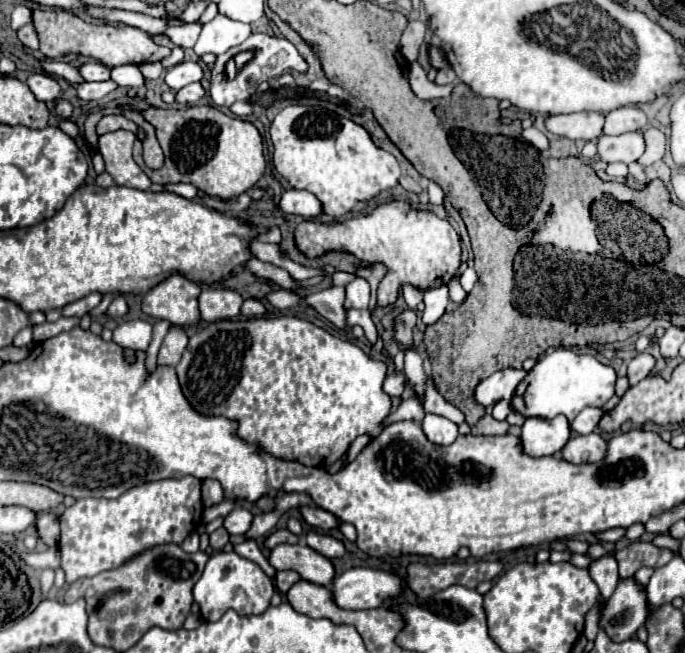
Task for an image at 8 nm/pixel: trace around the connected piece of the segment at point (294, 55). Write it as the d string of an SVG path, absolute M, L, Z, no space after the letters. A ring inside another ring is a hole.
M252 33L242 45L226 51L224 55L218 55L216 65L212 69L212 81L210 81L210 95L212 101L216 105L224 105L230 107L236 101L244 101L250 99L256 91L256 87L272 77L280 77L284 73L308 73L308 63L304 61L304 57L298 53L298 49L288 41L288 39L280 39L280 37L270 37L266 33ZM240 51L254 51L254 57L242 67L242 71L234 69L232 59L240 53Z

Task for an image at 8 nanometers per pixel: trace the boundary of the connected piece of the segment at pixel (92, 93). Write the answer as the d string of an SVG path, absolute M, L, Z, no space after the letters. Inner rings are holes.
M102 81L102 83L82 83L76 87L76 95L78 99L84 99L84 101L94 101L94 99L100 99L108 93L112 93L116 89L116 83L114 81Z

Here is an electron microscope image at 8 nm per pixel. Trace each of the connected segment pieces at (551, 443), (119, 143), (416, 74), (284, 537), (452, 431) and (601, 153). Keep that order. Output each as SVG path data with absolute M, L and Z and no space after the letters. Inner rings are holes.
M530 417L522 425L520 441L524 453L530 457L542 457L542 455L554 455L558 453L570 437L570 425L566 417L554 417L554 419L540 419Z
M116 131L102 135L98 139L98 145L106 163L106 173L110 173L118 185L148 191L152 181L132 159L134 141L136 141L134 133Z
M418 61L410 65L410 87L420 99L436 99L436 97L448 97L454 89L454 85L436 85L426 77L426 71L420 67Z
M282 529L282 531L272 533L272 535L266 539L266 549L276 547L278 543L298 543L298 541L300 541L300 537L298 537L298 535L290 533L288 529Z
M428 413L424 417L422 429L424 429L426 437L436 445L452 445L458 437L458 425L456 423L448 421L446 417L432 415L432 413Z
M626 133L620 137L602 135L598 139L598 157L604 163L632 163L644 153L644 139L640 133Z

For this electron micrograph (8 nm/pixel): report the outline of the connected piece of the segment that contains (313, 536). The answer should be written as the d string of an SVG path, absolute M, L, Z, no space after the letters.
M310 531L306 533L304 537L304 543L308 547L312 547L314 551L318 551L320 555L328 557L328 559L336 559L336 557L342 557L344 555L344 543L340 539L334 539L330 535L324 535L324 533L316 533L316 531Z

